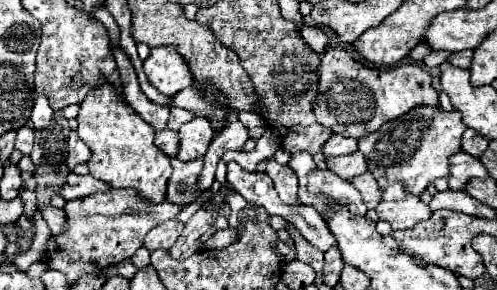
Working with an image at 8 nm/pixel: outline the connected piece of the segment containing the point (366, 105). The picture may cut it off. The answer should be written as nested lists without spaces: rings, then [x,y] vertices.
[[[327,46],[321,54],[313,112],[317,122],[335,134],[361,138],[363,134],[379,130],[381,124],[395,120],[419,104],[439,106],[439,100],[435,88],[431,86],[431,74],[417,62],[403,64],[393,70],[373,70],[357,62],[347,50],[339,46]]]

